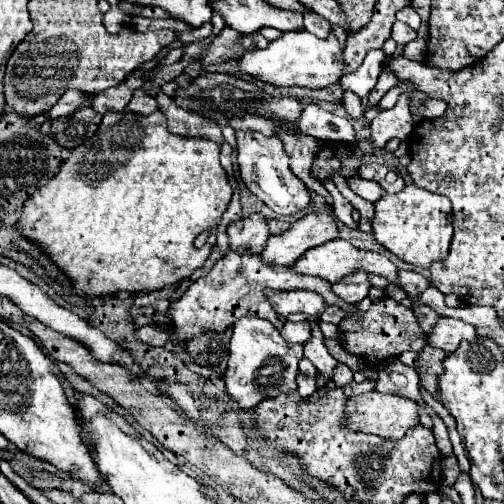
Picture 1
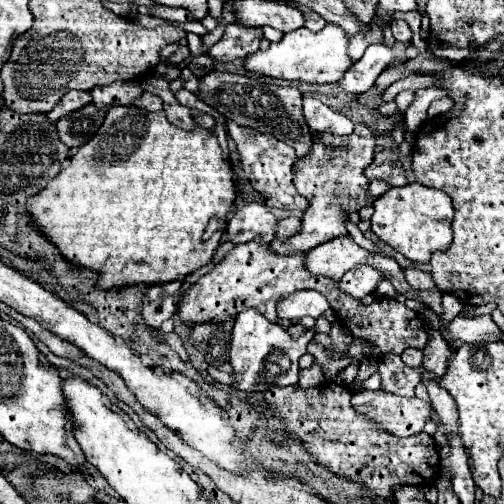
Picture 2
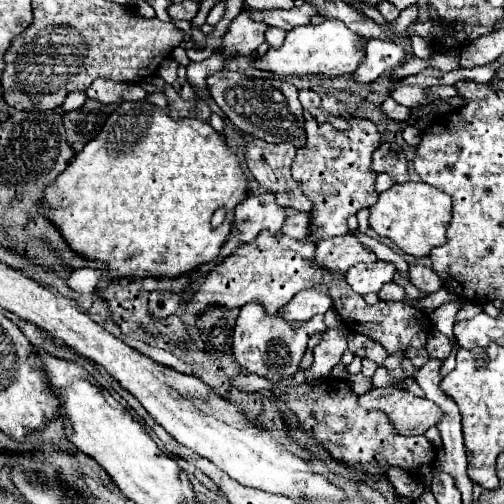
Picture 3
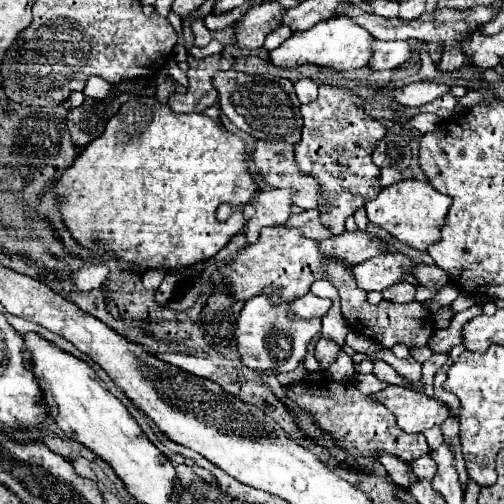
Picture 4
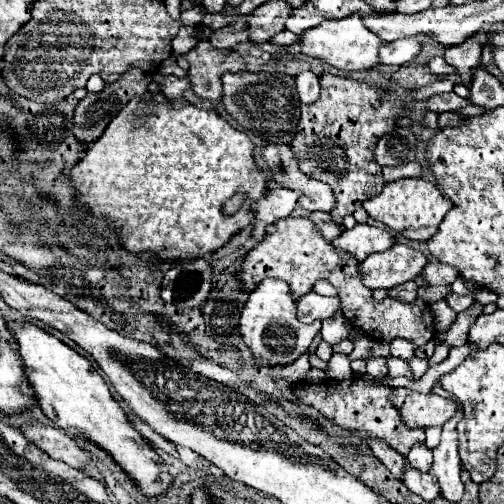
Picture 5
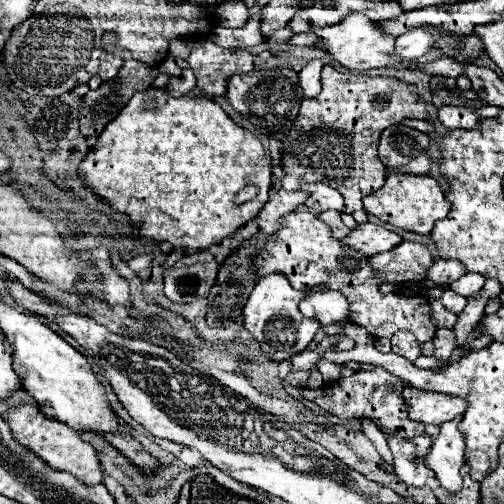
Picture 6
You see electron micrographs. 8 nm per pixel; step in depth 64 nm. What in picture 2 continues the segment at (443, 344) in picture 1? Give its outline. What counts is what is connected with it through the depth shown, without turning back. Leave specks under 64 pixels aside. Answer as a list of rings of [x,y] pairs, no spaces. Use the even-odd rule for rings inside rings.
[[[456,316],[454,320],[450,320],[444,326],[442,334],[444,334],[444,340],[452,348],[460,348],[464,342],[468,342],[468,344],[486,344],[486,342],[502,338],[500,328],[492,322],[490,316],[480,316],[480,318]]]

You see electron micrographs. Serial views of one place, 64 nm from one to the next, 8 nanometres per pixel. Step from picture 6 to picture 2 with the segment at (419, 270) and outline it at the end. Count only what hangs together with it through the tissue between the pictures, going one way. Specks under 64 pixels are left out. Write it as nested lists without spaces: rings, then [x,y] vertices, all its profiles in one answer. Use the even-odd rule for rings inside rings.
[[[358,266],[358,268],[354,268],[354,270],[350,270],[350,272],[346,272],[346,274],[342,276],[342,280],[338,282],[338,288],[340,288],[344,294],[360,300],[360,298],[364,298],[366,294],[372,294],[372,292],[376,290],[376,284],[378,284],[382,278],[384,278],[384,276],[382,276],[378,270],[374,270],[374,268],[370,268],[370,266]]]

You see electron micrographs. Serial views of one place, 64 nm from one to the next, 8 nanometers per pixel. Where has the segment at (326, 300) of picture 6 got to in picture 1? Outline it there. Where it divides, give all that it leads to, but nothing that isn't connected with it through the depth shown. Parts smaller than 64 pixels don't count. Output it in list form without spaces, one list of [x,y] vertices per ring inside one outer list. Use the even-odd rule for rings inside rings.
[[[268,290],[268,302],[272,304],[278,316],[304,312],[318,318],[326,308],[322,296],[312,290]]]

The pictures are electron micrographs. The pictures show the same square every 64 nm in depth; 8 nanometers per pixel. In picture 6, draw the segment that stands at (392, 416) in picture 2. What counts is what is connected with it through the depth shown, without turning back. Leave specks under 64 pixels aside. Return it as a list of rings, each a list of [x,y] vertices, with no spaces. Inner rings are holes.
[[[404,388],[402,390],[404,402],[408,404],[410,420],[424,422],[424,424],[442,424],[456,416],[460,416],[468,404],[462,398],[440,394],[440,392],[426,392],[418,388]]]

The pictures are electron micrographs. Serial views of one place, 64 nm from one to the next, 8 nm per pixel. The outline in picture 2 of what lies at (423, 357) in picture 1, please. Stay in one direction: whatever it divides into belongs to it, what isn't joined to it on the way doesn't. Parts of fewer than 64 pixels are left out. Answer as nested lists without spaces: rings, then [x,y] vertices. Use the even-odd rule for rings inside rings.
[[[434,332],[426,344],[426,348],[422,350],[424,352],[424,362],[422,362],[422,368],[428,376],[444,376],[446,372],[446,364],[448,364],[448,358],[452,354],[450,346],[444,342],[444,338],[440,336],[440,332]]]

